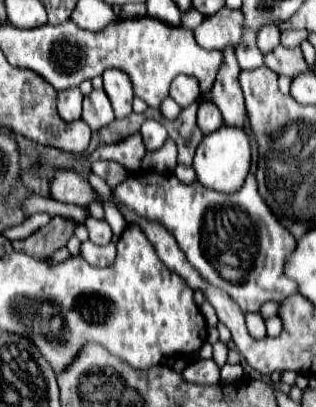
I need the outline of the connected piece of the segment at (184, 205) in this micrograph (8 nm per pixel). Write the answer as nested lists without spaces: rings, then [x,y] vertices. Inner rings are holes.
[[[137,171],[113,189],[113,195],[131,211],[139,213],[139,217],[157,221],[175,235],[177,245],[195,271],[209,285],[229,293],[245,313],[259,311],[267,301],[283,301],[299,293],[295,281],[283,273],[283,265],[295,251],[297,241],[259,197],[253,173],[247,175],[239,191],[219,193],[199,185],[199,181],[181,183],[175,175]],[[147,175],[155,175],[155,181],[151,183]]]

